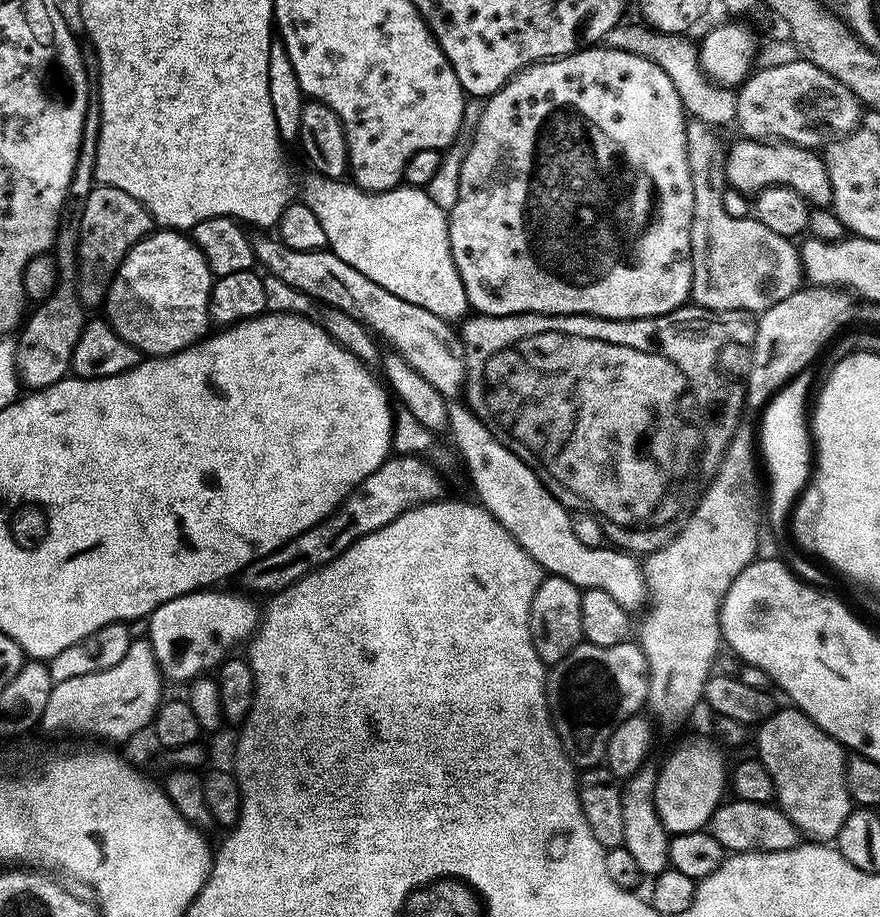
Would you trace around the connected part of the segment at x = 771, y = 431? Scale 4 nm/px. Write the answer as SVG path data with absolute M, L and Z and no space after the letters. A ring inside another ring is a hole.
M809 369L799 372L792 380L781 388L764 406L761 415L762 424L758 428L758 446L762 448L762 456L768 472L770 488L768 496L768 518L775 534L785 534L790 515L801 492L806 488L812 474L812 436L808 423L806 400L812 384Z

